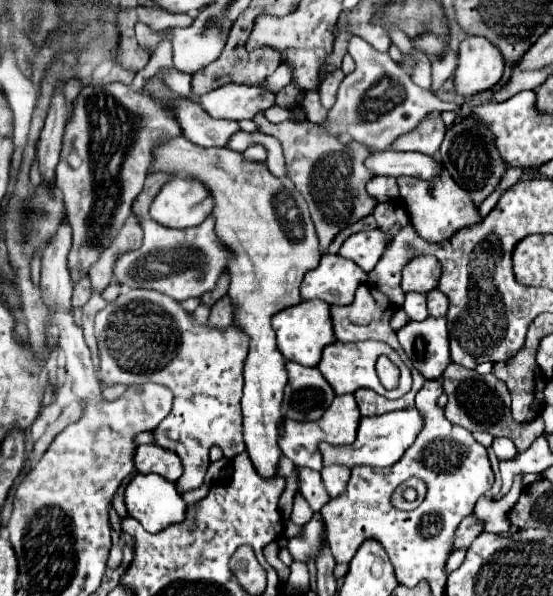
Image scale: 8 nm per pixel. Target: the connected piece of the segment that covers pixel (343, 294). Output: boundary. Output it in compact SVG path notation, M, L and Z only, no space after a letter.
M323 255L319 267L309 271L301 283L301 299L321 299L329 305L349 305L357 285L367 283L367 273L341 255Z

